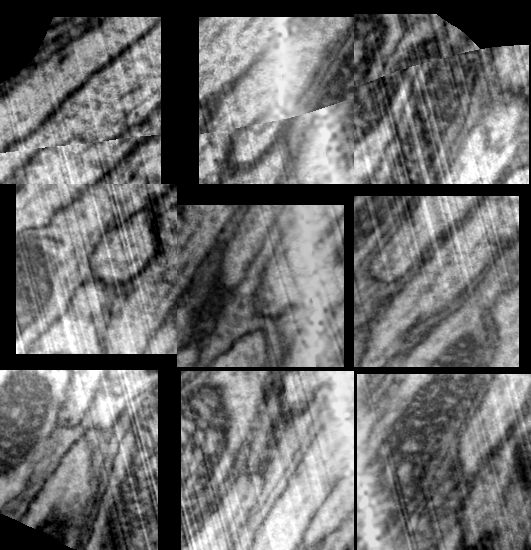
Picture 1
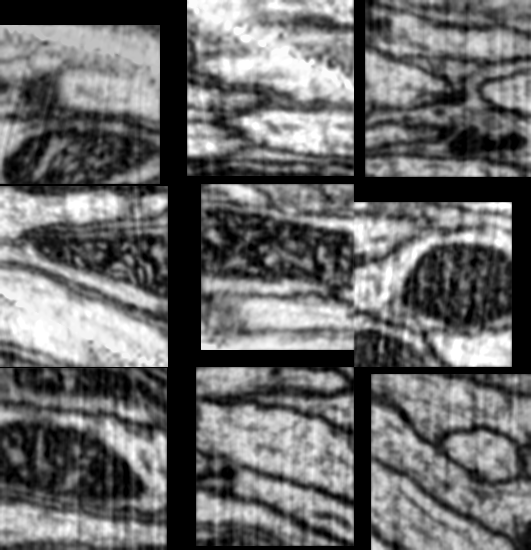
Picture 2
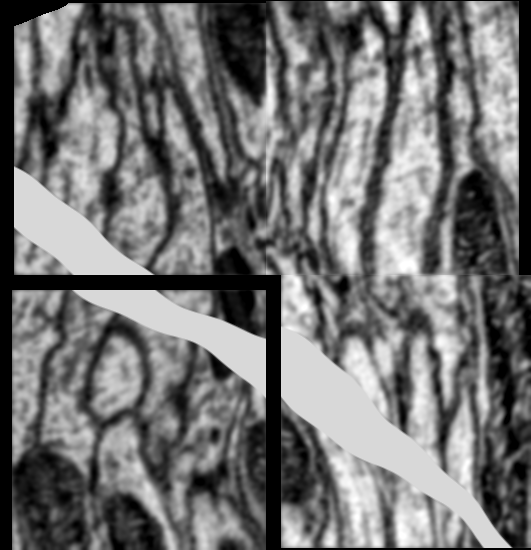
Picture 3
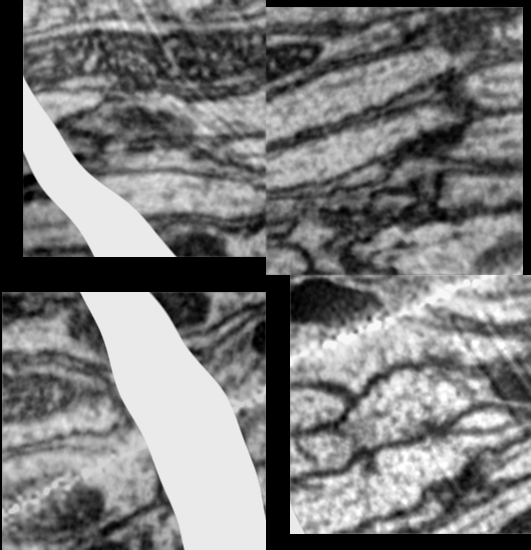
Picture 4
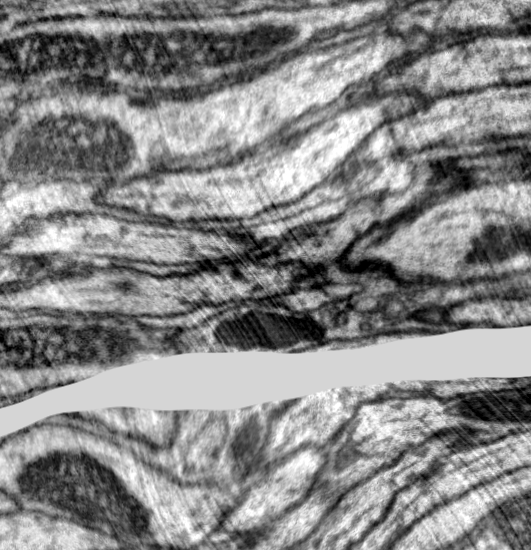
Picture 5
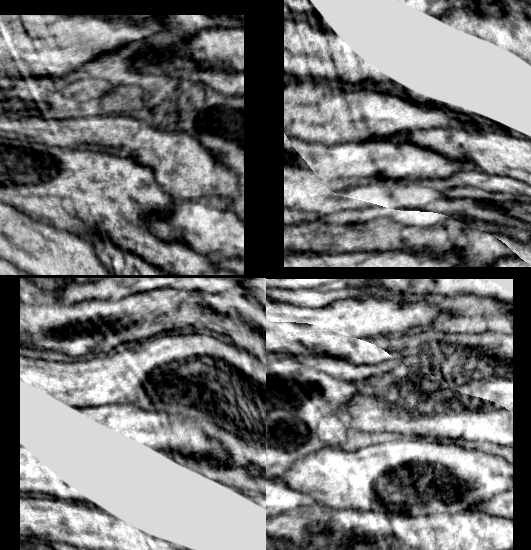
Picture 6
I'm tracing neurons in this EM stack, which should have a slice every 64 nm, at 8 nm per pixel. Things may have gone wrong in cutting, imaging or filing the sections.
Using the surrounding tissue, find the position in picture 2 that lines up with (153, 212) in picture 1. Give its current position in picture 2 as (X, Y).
(452, 443)

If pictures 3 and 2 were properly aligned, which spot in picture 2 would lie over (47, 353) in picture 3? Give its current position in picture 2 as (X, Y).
(417, 490)

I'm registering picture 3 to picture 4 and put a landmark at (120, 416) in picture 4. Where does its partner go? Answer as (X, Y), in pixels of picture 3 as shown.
(195, 465)

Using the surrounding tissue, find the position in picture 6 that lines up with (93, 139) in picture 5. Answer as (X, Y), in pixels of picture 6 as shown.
(182, 375)

